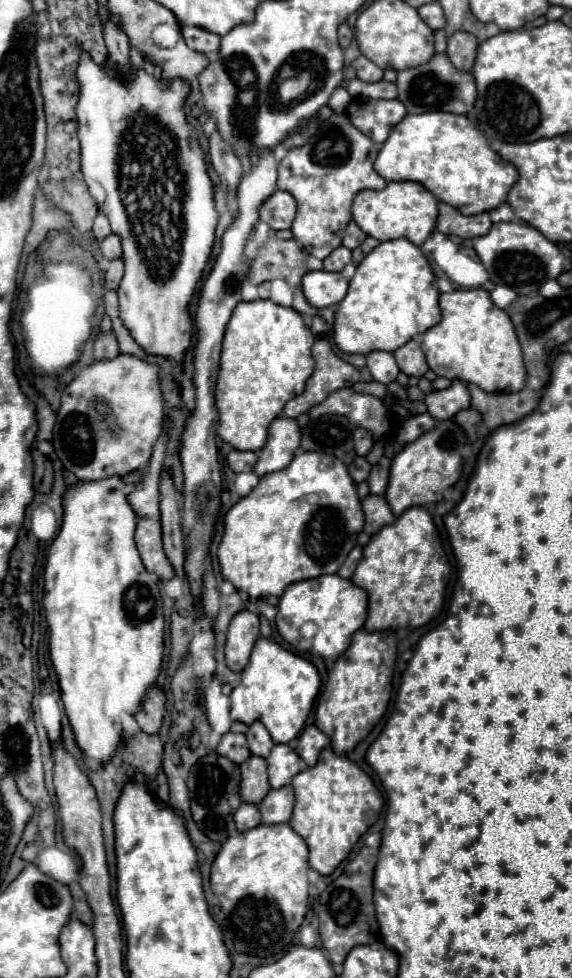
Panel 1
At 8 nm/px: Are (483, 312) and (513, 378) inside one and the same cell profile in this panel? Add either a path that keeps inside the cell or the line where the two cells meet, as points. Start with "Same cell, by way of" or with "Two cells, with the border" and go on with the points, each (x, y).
Same cell, by way of (479, 334), (485, 354), (497, 371)

